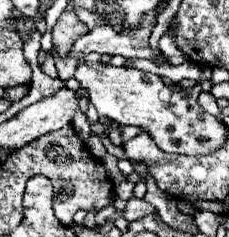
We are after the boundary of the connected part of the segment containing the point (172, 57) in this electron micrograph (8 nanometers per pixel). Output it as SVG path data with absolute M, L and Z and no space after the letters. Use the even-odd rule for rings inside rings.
M173 21L169 30L159 40L159 48L167 57L166 63L170 65L180 65L187 57L174 43L175 27L176 23Z

